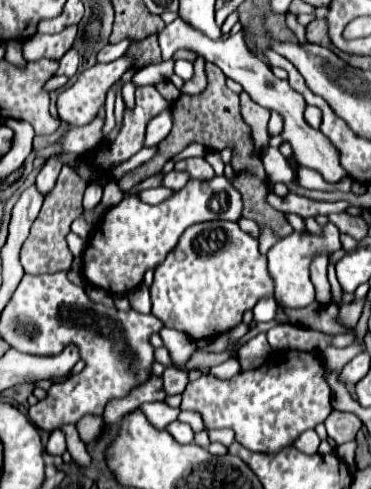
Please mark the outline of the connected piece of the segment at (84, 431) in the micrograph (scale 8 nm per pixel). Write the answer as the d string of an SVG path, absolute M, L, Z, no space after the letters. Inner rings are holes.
M84 416L77 424L77 430L81 439L88 443L93 441L102 431L104 426L103 419L100 416Z

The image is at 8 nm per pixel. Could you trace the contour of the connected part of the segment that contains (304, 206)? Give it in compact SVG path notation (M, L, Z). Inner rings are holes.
M269 194L267 196L267 204L271 204L273 208L287 212L289 208L299 214L301 218L307 216L317 216L317 214L331 214L331 212L345 212L349 208L349 202L341 200L341 202L319 202L319 200L311 200L307 196L299 196L299 194L287 194L285 198L279 198L277 194Z

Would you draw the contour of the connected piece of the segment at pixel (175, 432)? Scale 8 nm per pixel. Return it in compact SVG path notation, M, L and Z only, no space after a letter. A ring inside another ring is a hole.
M171 422L167 426L167 432L179 442L179 444L191 444L193 442L193 430L189 424L183 424L183 422Z

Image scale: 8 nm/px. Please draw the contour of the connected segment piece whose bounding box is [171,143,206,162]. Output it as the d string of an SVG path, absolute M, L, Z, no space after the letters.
M192 143L185 148L185 150L181 150L179 154L175 154L171 160L173 162L179 162L179 160L183 160L183 158L189 157L203 157L206 153L205 147L198 143Z

